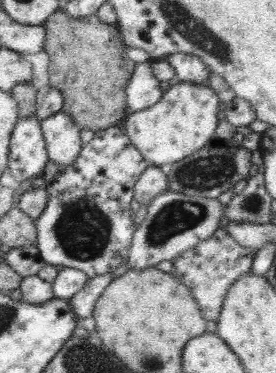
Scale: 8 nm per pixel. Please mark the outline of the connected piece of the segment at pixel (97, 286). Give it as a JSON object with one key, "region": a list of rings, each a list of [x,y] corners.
{"region":[[[112,272],[89,278],[84,286],[69,298],[69,305],[80,322],[93,316],[96,301],[113,280]]]}

